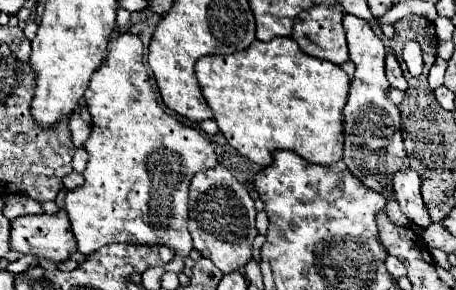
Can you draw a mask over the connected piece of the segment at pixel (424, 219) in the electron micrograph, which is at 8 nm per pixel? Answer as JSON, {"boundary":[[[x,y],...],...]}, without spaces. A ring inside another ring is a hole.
{"boundary":[[[407,166],[405,170],[399,170],[393,176],[393,188],[395,188],[395,196],[401,204],[401,210],[415,226],[425,228],[431,224],[431,218],[421,200],[419,186],[421,186],[421,178],[419,178],[417,170],[413,170],[411,166]]]}

